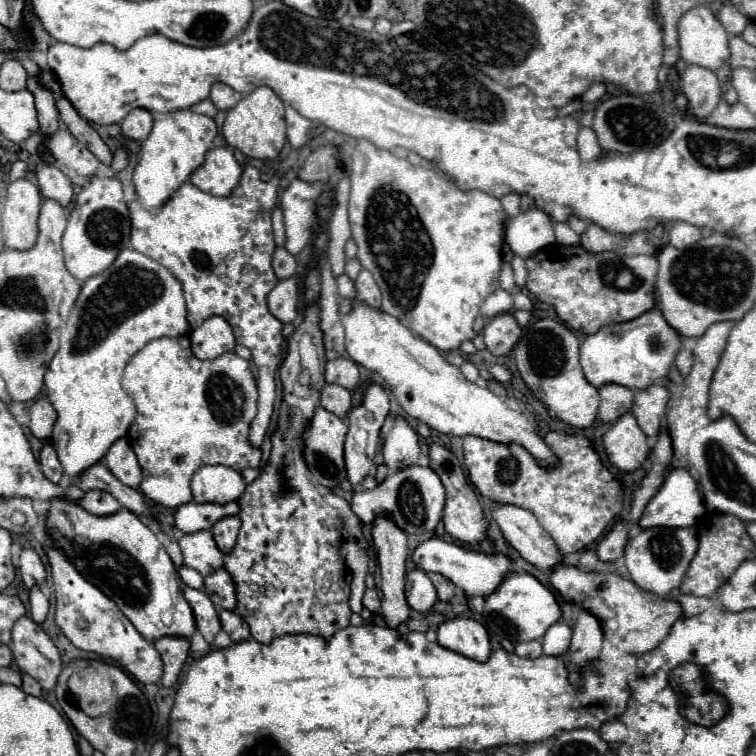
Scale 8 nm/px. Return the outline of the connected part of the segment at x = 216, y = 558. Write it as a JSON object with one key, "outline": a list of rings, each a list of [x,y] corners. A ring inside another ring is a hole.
{"outline":[[[198,531],[180,539],[184,565],[196,569],[200,575],[210,575],[224,565],[224,555],[214,545],[210,531]]]}

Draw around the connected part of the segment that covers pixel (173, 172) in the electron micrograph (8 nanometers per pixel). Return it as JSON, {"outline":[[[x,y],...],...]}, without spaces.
{"outline":[[[190,109],[172,111],[154,121],[152,133],[142,143],[134,169],[134,185],[140,203],[146,205],[146,209],[158,209],[164,201],[168,201],[168,197],[190,177],[190,173],[202,165],[204,153],[212,147],[216,133],[214,119],[198,115]]]}

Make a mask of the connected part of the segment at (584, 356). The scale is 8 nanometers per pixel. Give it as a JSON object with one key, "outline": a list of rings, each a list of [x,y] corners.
{"outline":[[[654,309],[638,317],[636,321],[606,325],[598,333],[588,335],[580,345],[580,365],[584,369],[586,381],[596,389],[616,383],[634,391],[642,391],[668,373],[680,341],[682,339],[678,337],[678,333],[674,333],[660,311]]]}

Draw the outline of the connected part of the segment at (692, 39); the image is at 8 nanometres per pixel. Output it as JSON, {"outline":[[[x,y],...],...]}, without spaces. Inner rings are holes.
{"outline":[[[708,7],[686,11],[678,23],[678,33],[680,57],[686,63],[716,71],[730,59],[728,33]]]}

